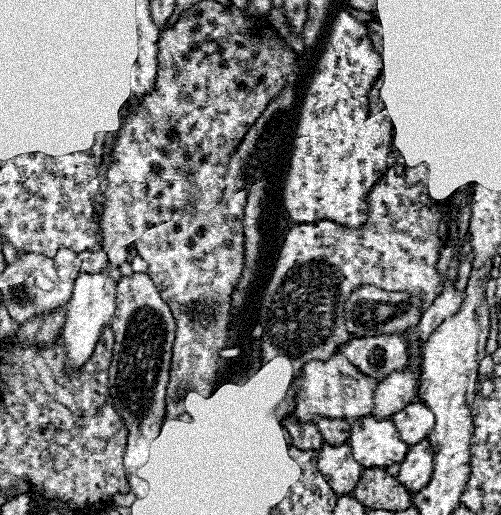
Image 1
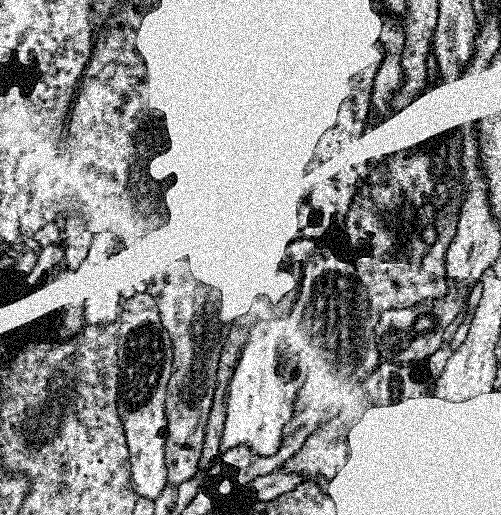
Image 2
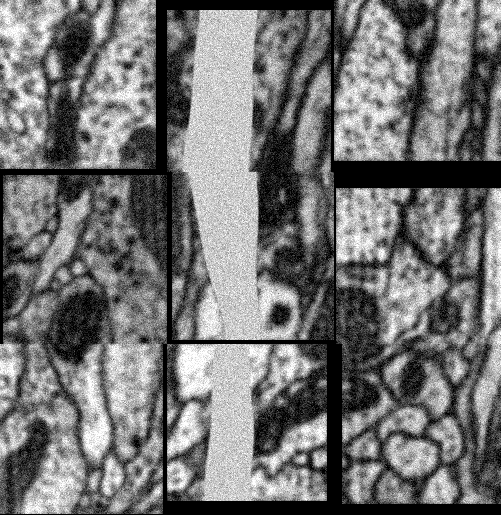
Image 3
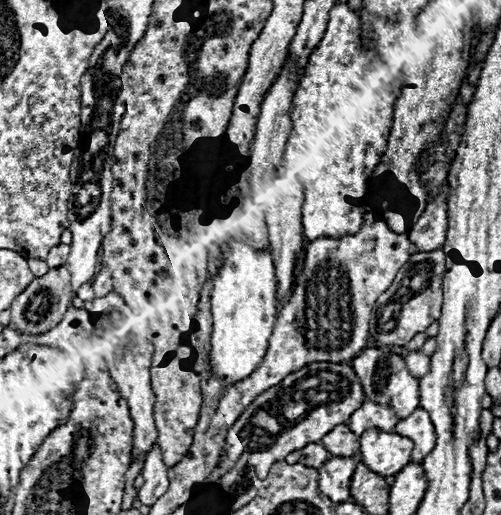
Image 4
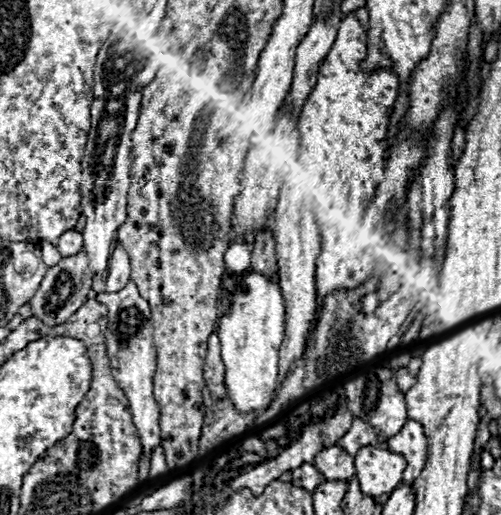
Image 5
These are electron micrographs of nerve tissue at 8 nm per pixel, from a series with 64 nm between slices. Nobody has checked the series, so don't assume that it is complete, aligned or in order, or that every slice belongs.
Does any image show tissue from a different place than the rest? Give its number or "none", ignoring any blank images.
none

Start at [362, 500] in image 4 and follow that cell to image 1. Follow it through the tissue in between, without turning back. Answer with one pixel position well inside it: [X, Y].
[378, 491]

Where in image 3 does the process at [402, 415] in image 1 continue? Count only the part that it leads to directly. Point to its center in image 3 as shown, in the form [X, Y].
[446, 432]

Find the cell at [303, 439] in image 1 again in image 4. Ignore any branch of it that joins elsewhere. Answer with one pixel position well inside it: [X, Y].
[314, 456]

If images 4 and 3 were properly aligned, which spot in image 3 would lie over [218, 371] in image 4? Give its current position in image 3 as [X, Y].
[186, 378]

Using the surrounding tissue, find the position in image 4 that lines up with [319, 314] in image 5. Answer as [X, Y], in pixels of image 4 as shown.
[306, 269]

